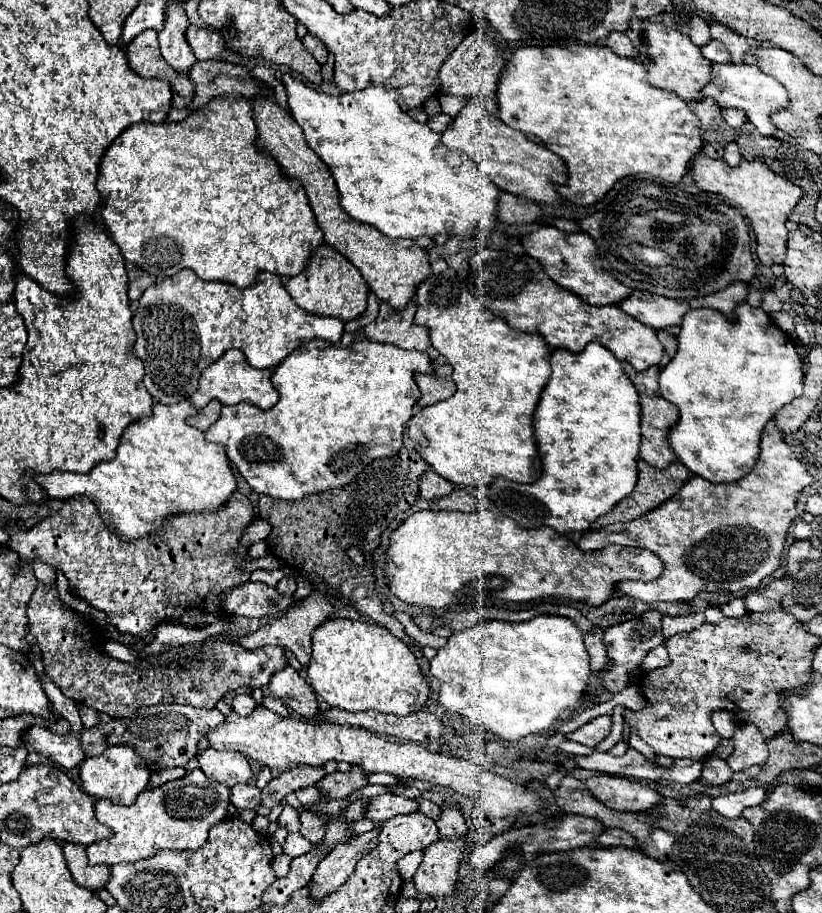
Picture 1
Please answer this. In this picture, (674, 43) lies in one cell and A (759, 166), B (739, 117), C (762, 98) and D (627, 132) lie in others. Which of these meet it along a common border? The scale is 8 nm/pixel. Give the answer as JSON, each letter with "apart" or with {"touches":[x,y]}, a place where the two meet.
{"A":"apart","B":"apart","C":{"touches":[708,81]},"D":{"touches":[657,86]}}

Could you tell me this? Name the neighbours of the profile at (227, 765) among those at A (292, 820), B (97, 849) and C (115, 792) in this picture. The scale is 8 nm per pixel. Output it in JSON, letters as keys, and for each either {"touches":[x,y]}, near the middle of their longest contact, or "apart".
{"A":"apart","B":{"touches":[213,778]},"C":"apart"}

